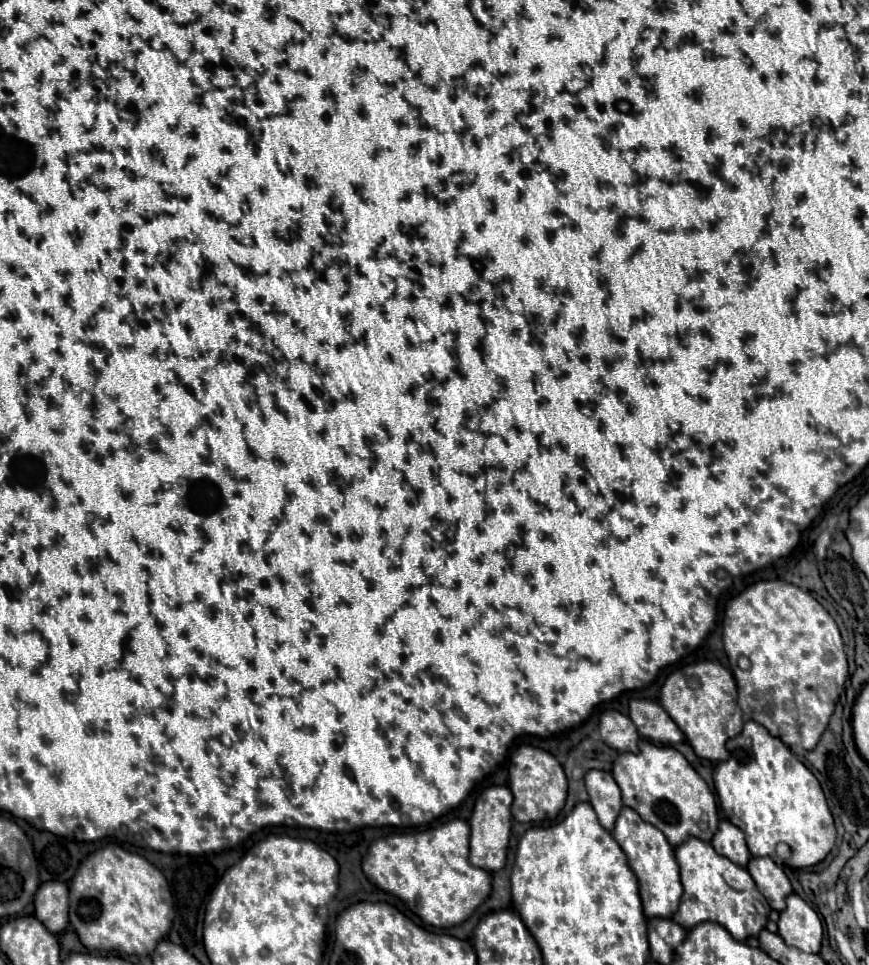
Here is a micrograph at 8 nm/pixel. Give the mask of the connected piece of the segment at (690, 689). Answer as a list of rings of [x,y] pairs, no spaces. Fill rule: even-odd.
[[[715,661],[679,667],[667,677],[665,685],[661,687],[659,703],[685,733],[697,757],[709,759],[713,763],[725,761],[725,757],[729,757],[725,745],[743,729],[741,709],[737,707],[737,685],[729,669]]]

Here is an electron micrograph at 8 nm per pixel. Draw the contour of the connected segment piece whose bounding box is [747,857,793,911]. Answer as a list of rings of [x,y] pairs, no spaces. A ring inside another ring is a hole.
[[[751,857],[747,871],[753,877],[757,889],[769,901],[771,909],[783,911],[785,899],[793,893],[791,883],[789,883],[787,875],[783,873],[783,869],[777,867],[771,857]]]

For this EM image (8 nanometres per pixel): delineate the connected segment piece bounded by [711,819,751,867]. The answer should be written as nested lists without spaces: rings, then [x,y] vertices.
[[[723,819],[719,823],[719,829],[713,835],[711,845],[719,855],[729,857],[729,861],[733,861],[735,865],[741,865],[741,867],[745,867],[751,857],[747,843],[745,843],[745,835],[727,819]]]

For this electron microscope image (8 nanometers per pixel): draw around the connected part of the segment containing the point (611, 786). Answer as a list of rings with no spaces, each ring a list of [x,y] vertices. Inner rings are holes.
[[[593,769],[585,775],[585,787],[589,793],[589,803],[593,805],[599,823],[603,825],[603,829],[613,831],[615,819],[623,807],[621,791],[615,779],[611,777],[611,773]]]

